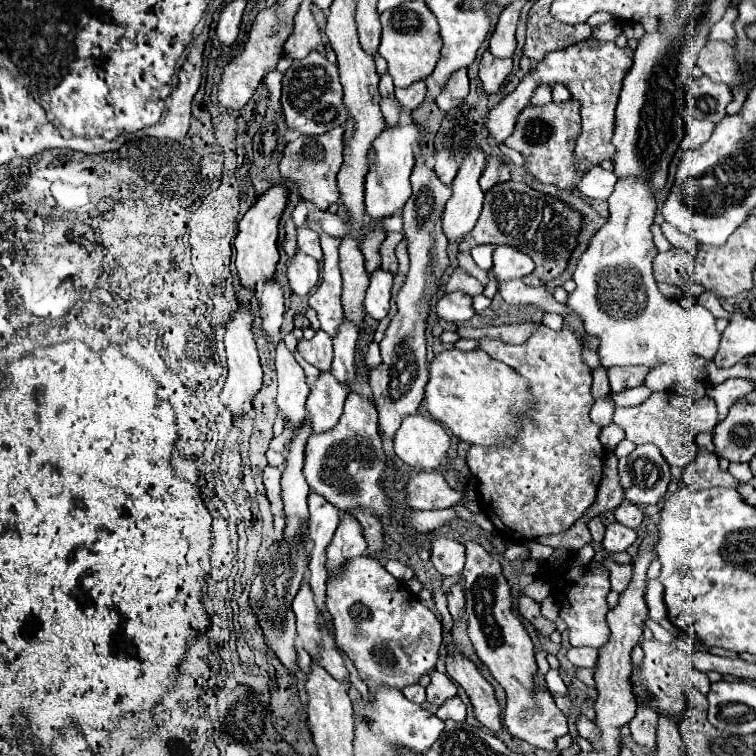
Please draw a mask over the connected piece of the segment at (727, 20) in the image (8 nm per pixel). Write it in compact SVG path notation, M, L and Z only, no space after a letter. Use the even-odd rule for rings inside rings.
M730 4L724 18L712 26L710 32L710 40L726 40L726 42L734 42L736 40L736 32L734 32L734 22L736 22L736 4Z

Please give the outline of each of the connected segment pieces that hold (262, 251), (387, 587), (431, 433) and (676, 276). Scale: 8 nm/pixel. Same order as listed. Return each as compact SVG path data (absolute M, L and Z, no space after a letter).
M272 186L266 194L258 198L258 202L244 214L244 218L238 222L238 236L234 240L236 248L236 276L240 284L246 290L256 290L258 282L268 282L274 278L276 264L278 264L278 222L282 216L282 210L288 200L288 190L284 186Z
M364 554L346 560L338 570L330 572L326 580L326 608L334 622L334 638L338 648L346 652L346 656L358 670L360 680L370 690L376 690L380 686L404 690L410 684L418 684L422 674L428 674L436 668L438 650L442 644L440 620L414 594L408 594L406 586L398 582L390 572L386 572L386 568L376 558Z
M422 414L404 416L394 436L396 456L414 470L438 470L444 466L450 438L440 422Z
M670 248L668 252L658 252L654 258L654 278L656 282L668 282L674 286L686 286L694 268L694 258L690 258L682 248Z

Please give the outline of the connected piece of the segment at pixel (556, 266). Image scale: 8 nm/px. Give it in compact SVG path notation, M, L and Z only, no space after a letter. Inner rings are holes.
M500 182L492 186L484 196L484 206L480 212L480 220L476 222L476 228L464 240L460 242L460 250L470 252L470 248L478 244L510 244L522 252L526 252L534 264L536 270L532 272L534 280L528 280L530 286L546 284L552 278L560 276L568 264L568 258L572 250L576 248L576 236L580 230L582 216L574 208L566 206L558 198L546 196L534 188L530 188L526 182Z

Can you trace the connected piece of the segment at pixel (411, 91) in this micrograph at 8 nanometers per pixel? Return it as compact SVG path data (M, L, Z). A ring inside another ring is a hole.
M422 80L410 84L408 88L396 88L396 100L408 110L416 110L424 102L424 98L426 98L426 84Z

